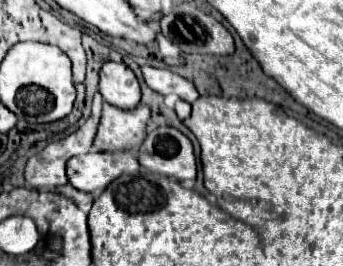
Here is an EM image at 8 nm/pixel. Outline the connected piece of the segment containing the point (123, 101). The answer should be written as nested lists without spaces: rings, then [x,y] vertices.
[[[105,61],[99,73],[99,91],[103,99],[121,109],[133,109],[141,101],[141,89],[135,73],[117,61]]]

